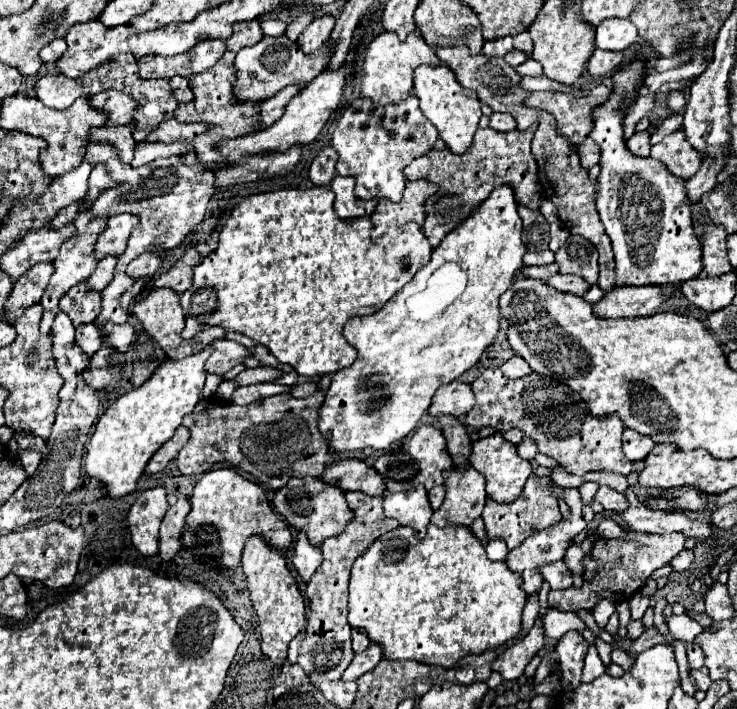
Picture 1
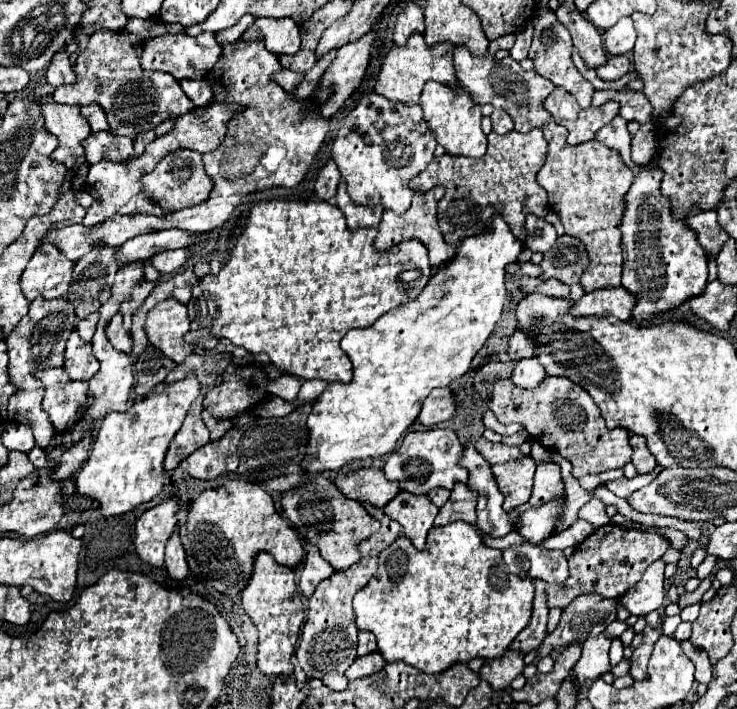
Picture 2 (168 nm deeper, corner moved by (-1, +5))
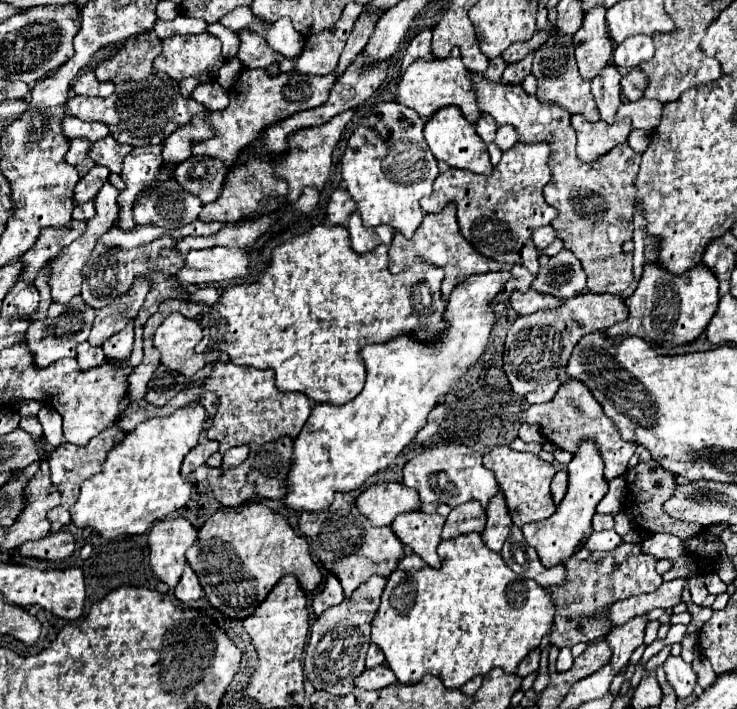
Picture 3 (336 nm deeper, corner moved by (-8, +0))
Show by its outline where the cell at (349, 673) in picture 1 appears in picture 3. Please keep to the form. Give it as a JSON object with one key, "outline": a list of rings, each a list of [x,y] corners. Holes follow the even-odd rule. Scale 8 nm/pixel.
{"outline":[[[380,664],[376,668],[366,668],[354,680],[354,684],[364,690],[380,690],[380,688],[386,688],[388,684],[394,684],[394,682],[396,682],[396,676],[386,664]]]}

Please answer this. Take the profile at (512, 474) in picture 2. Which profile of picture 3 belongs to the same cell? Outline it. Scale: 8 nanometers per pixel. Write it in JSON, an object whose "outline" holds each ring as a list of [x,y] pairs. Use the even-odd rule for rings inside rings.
{"outline":[[[496,446],[488,454],[484,454],[484,468],[496,474],[496,480],[502,486],[510,508],[510,516],[518,528],[528,522],[546,520],[556,510],[550,496],[550,480],[556,474],[556,468],[550,462],[540,460],[532,452],[516,452],[508,446]]]}

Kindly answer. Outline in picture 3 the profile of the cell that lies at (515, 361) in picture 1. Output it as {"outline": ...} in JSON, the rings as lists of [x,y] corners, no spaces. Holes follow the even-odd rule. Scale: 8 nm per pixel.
{"outline":[[[552,380],[552,382],[548,382],[548,384],[540,384],[540,388],[536,388],[534,392],[530,392],[530,394],[526,396],[526,400],[528,400],[530,404],[548,402],[548,400],[554,398],[558,386],[560,386],[560,380]]]}

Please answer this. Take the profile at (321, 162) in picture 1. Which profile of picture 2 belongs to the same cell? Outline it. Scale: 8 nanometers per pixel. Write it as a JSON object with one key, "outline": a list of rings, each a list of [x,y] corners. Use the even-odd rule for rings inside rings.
{"outline":[[[333,159],[321,169],[317,181],[315,181],[315,193],[321,201],[331,201],[337,195],[337,187],[341,183],[341,175],[337,171],[337,165]]]}

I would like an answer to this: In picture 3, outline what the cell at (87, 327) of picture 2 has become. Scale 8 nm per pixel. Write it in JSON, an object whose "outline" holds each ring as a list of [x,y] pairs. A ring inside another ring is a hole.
{"outline":[[[138,278],[134,288],[128,294],[124,294],[124,300],[116,300],[114,304],[98,310],[96,318],[94,318],[94,326],[88,336],[88,342],[92,346],[102,346],[112,334],[120,332],[128,320],[136,318],[140,306],[144,304],[148,290],[150,290],[148,280]]]}

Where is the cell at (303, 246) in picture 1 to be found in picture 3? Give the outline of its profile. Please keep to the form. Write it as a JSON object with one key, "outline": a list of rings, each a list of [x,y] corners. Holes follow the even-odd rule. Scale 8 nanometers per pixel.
{"outline":[[[316,224],[312,226],[308,232],[304,234],[298,234],[298,236],[292,236],[290,240],[282,242],[280,246],[276,246],[272,250],[272,258],[270,258],[270,264],[264,272],[264,276],[258,280],[258,282],[252,282],[252,284],[238,284],[238,286],[230,286],[224,290],[222,298],[218,304],[210,306],[210,312],[204,312],[202,314],[202,328],[204,328],[204,338],[200,340],[200,344],[196,346],[196,352],[204,352],[204,350],[222,350],[230,356],[230,360],[234,364],[240,364],[240,366],[254,366],[254,368],[260,368],[260,370],[266,370],[266,368],[272,368],[276,372],[276,388],[282,390],[282,392],[302,392],[306,394],[310,400],[314,402],[328,402],[328,404],[346,404],[348,400],[352,400],[354,396],[358,396],[358,392],[364,388],[364,380],[366,380],[366,370],[364,370],[364,362],[362,358],[358,356],[358,350],[366,344],[372,344],[372,342],[388,342],[392,340],[394,336],[398,334],[404,334],[404,332],[414,332],[420,336],[422,332],[422,338],[428,338],[428,332],[436,334],[440,330],[440,314],[444,312],[444,298],[442,298],[442,292],[440,292],[440,282],[444,278],[444,270],[436,268],[436,266],[430,266],[430,264],[422,264],[422,262],[416,262],[412,268],[400,272],[400,274],[392,274],[388,270],[388,252],[386,252],[386,246],[384,246],[384,254],[378,254],[376,250],[372,252],[366,252],[366,254],[356,254],[352,248],[350,248],[350,236],[348,236],[348,228],[346,226],[326,226],[326,224]]]}

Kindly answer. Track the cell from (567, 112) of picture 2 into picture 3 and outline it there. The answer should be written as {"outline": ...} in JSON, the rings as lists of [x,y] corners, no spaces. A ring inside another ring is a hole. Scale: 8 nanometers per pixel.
{"outline":[[[572,114],[570,122],[578,136],[576,150],[578,150],[578,158],[582,162],[592,162],[592,160],[600,158],[602,154],[606,154],[610,148],[626,142],[626,138],[632,130],[632,124],[628,118],[614,122],[614,124],[608,124],[604,120],[598,120],[592,124],[592,122],[584,120],[584,116]]]}

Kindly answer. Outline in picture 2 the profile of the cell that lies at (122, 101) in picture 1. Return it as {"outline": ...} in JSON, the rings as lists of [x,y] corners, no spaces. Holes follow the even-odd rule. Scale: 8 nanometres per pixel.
{"outline":[[[97,105],[81,107],[81,115],[87,119],[87,123],[91,125],[91,131],[95,131],[95,133],[109,127],[109,123],[105,119],[105,111],[101,111],[101,107],[97,107]]]}

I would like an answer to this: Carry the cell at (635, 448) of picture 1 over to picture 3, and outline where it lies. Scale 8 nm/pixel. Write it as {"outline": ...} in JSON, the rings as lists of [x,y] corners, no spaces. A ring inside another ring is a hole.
{"outline":[[[642,450],[640,452],[640,462],[636,464],[636,468],[632,472],[626,472],[626,482],[628,482],[628,502],[626,502],[626,508],[634,514],[634,520],[636,524],[642,528],[642,530],[648,530],[648,532],[668,532],[668,534],[674,534],[678,538],[688,538],[688,536],[694,536],[702,530],[702,526],[698,524],[688,524],[688,522],[680,522],[676,518],[670,518],[668,514],[662,512],[662,504],[664,500],[668,500],[676,488],[676,482],[674,482],[674,474],[672,472],[664,472],[664,468],[660,468],[650,456],[648,456],[648,450]]]}

